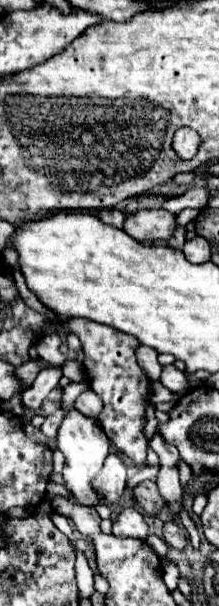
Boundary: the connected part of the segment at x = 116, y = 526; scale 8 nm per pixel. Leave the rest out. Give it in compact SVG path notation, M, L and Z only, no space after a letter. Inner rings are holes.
M126 507L118 513L118 517L112 523L112 533L120 537L136 537L136 539L146 539L148 537L148 525L142 517L140 511L134 507Z

